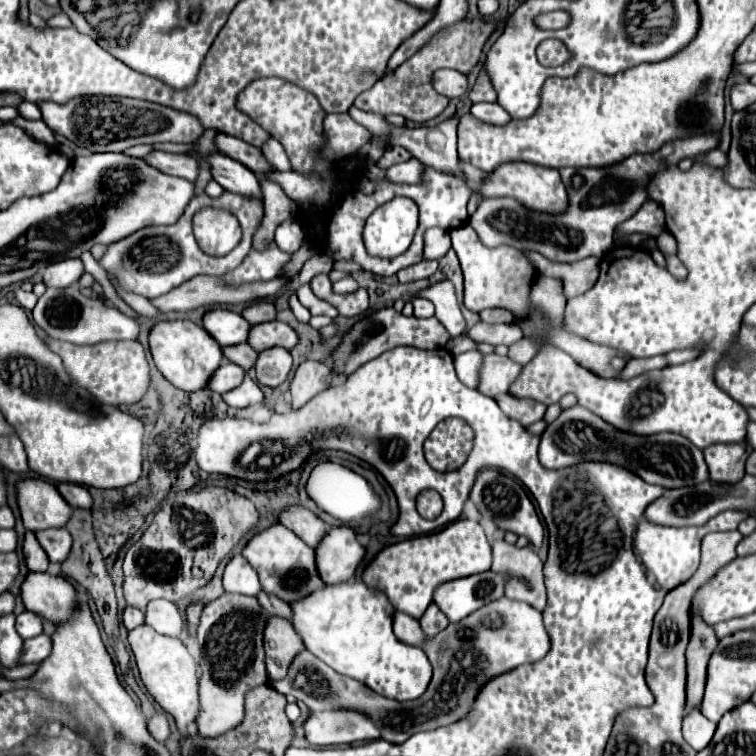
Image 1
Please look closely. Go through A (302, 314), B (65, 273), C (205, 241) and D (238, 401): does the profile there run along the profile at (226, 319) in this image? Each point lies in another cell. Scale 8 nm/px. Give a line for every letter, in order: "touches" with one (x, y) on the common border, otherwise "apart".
A: apart
B: apart
C: apart
D: apart

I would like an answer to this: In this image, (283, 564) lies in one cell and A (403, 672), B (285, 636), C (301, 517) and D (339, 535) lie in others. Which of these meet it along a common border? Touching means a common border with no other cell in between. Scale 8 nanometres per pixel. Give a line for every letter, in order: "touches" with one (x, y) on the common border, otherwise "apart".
A: touches (309, 595)
B: apart
C: touches (296, 535)
D: touches (318, 569)

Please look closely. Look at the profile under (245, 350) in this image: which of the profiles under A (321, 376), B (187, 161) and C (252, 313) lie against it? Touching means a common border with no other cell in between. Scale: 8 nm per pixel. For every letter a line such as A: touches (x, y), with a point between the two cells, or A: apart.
A: apart
B: apart
C: apart

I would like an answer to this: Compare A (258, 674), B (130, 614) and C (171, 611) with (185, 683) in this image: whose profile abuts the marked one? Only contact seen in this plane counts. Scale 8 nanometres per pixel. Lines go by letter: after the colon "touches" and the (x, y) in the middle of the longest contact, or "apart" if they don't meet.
A: touches (198, 691)
B: touches (136, 627)
C: touches (152, 628)

